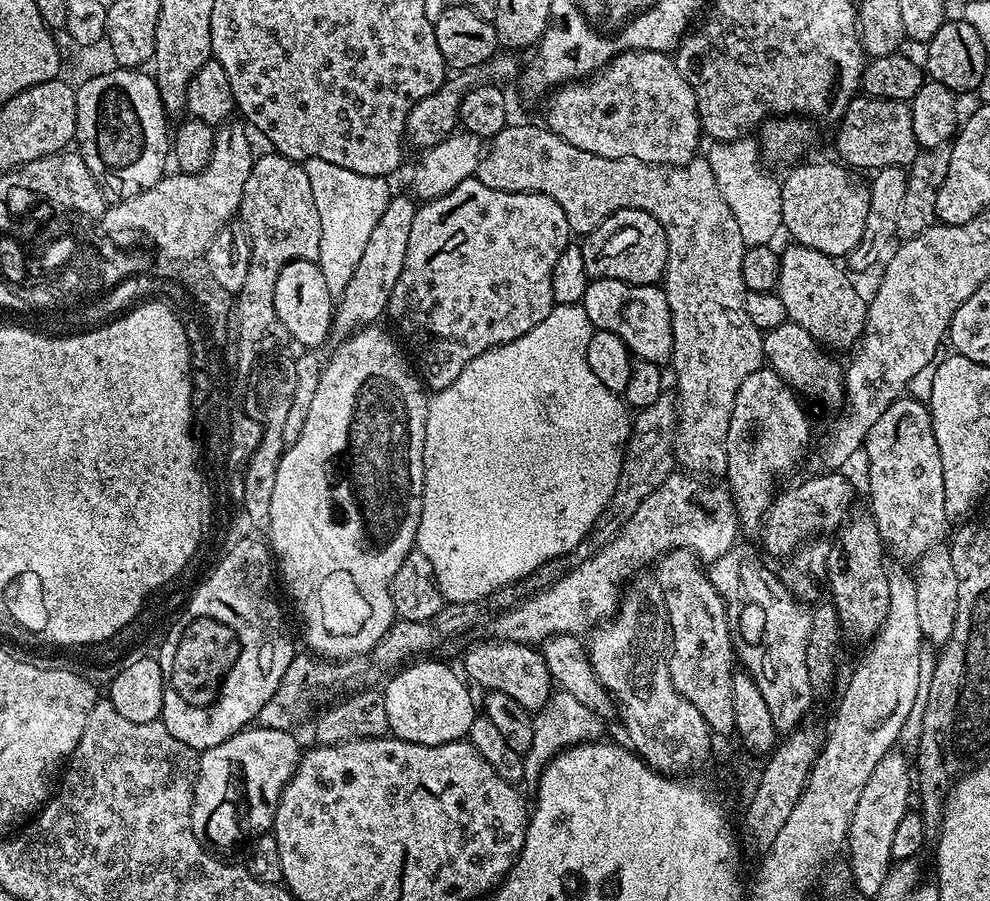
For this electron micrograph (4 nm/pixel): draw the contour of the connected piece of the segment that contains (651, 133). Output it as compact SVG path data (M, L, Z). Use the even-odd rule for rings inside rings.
M621 52L619 56L613 56L612 60L591 78L585 79L583 82L569 82L557 87L547 97L547 100L548 109L544 112L543 123L551 132L558 134L566 142L570 142L570 146L578 146L578 150L586 150L590 154L598 154L602 158L641 160L647 164L688 164L697 159L696 147L699 146L700 140L702 141L702 129L698 106L694 98L694 90L690 86L690 82L686 82L686 78L682 78L675 59L667 52Z

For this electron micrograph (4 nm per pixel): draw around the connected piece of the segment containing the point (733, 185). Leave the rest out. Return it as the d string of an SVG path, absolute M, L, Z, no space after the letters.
M747 139L713 143L706 159L710 170L714 170L714 182L718 182L722 198L726 198L726 206L738 218L738 230L742 230L745 245L772 244L776 231L779 233L782 228L781 181L764 173L760 165L761 145L755 139Z

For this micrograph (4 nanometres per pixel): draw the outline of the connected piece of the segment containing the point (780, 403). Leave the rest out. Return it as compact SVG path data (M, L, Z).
M761 366L742 382L724 443L728 459L726 474L758 474L758 484L764 490L770 478L779 481L783 472L790 471L803 458L808 444L808 416L799 399L801 397L771 366Z

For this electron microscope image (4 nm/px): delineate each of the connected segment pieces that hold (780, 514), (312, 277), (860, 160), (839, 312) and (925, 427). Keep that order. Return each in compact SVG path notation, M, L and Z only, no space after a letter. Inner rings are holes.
M828 470L823 474L825 476L812 476L809 480L802 481L797 488L792 488L789 492L781 491L768 507L762 529L764 528L764 544L774 555L782 556L781 558L792 556L801 543L800 535L803 532L832 534L845 519L849 511L848 503L852 500L852 484L843 476L843 471Z
M291 260L289 264L286 266L282 266L282 270L276 276L276 281L274 282L274 310L278 314L278 318L282 322L282 326L284 327L284 332L287 335L292 335L294 339L297 340L298 343L301 344L300 348L304 350L316 350L319 349L319 344L329 339L331 330L332 330L332 313L334 311L334 299L332 298L330 291L326 288L326 281L322 276L322 270L320 269L319 264L315 260Z
M863 94L857 95L856 99L849 102L846 106L843 116L840 117L838 121L838 127L840 127L840 133L836 136L836 152L841 161L847 167L853 170L864 170L860 168L869 168L869 170L875 170L877 168L904 168L907 165L910 165L914 162L917 152L921 151L920 143L914 138L914 122L912 121L912 109L909 107L905 101L902 100L879 100L873 96L866 96Z
M795 242L789 245L780 252L780 273L775 290L782 298L782 306L786 306L788 320L802 326L802 330L829 349L851 349L864 333L864 323L868 321L865 297L864 300L860 297L859 290L852 285L853 277L841 265L840 269L833 257Z
M905 394L886 406L882 418L870 426L862 456L868 459L870 511L891 555L893 552L900 562L915 562L930 549L943 545L949 535L950 521L946 514L942 454L938 454L938 438L934 438L932 413L927 403Z

